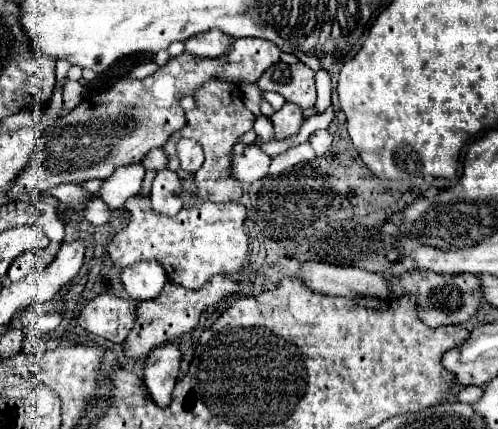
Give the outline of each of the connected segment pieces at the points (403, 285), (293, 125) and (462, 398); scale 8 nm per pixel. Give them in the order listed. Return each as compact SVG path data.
M414 270L408 274L402 274L400 278L394 276L388 280L388 288L392 296L416 296L416 306L418 306L418 316L428 328L436 326L448 326L448 324L462 324L474 312L478 310L482 302L482 292L480 292L480 278L478 276L440 276L436 272L424 272L424 270Z
M286 102L282 110L278 110L270 116L270 120L274 126L274 140L286 140L286 138L298 134L300 126L304 122L304 116L296 104Z
M468 386L468 388L462 388L460 390L460 394L458 394L458 402L466 402L466 404L474 404L474 402L478 402L480 400L480 396L482 396L482 388L478 388L478 386Z

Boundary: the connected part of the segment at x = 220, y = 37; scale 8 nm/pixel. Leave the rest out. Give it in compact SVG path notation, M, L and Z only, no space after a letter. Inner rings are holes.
M202 32L196 34L192 38L188 38L186 42L186 52L198 56L198 58L216 58L222 56L224 52L228 52L234 44L234 40L230 36L224 36L224 32Z

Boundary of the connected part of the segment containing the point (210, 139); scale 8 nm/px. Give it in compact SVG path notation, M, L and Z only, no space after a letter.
M210 80L196 92L194 98L196 98L196 108L192 112L186 112L186 126L182 130L174 132L164 146L164 150L170 156L168 164L180 164L178 156L174 156L176 152L172 152L172 148L178 144L180 138L192 138L204 148L204 154L206 154L204 166L194 176L198 192L196 192L196 196L188 194L188 192L182 192L182 200L184 200L186 206L194 204L194 202L240 200L242 198L242 182L238 182L230 176L230 156L232 156L232 146L236 144L236 140L240 136L244 136L248 130L252 130L256 116L250 110L246 110L236 84Z

